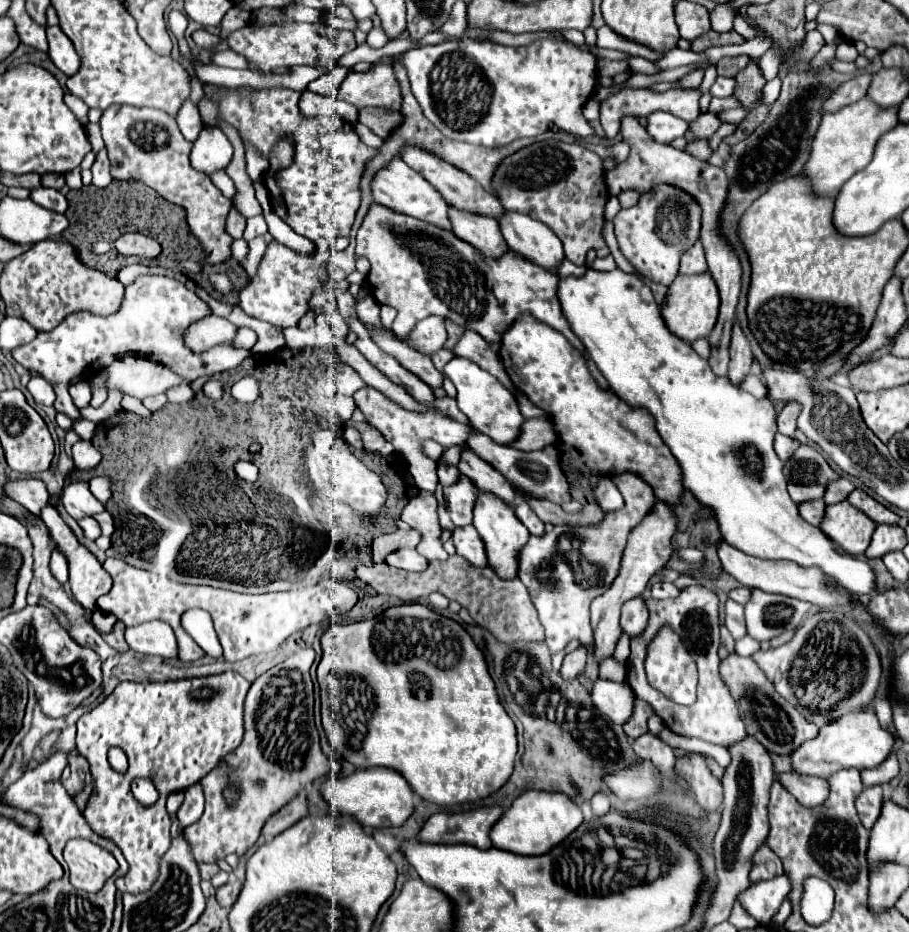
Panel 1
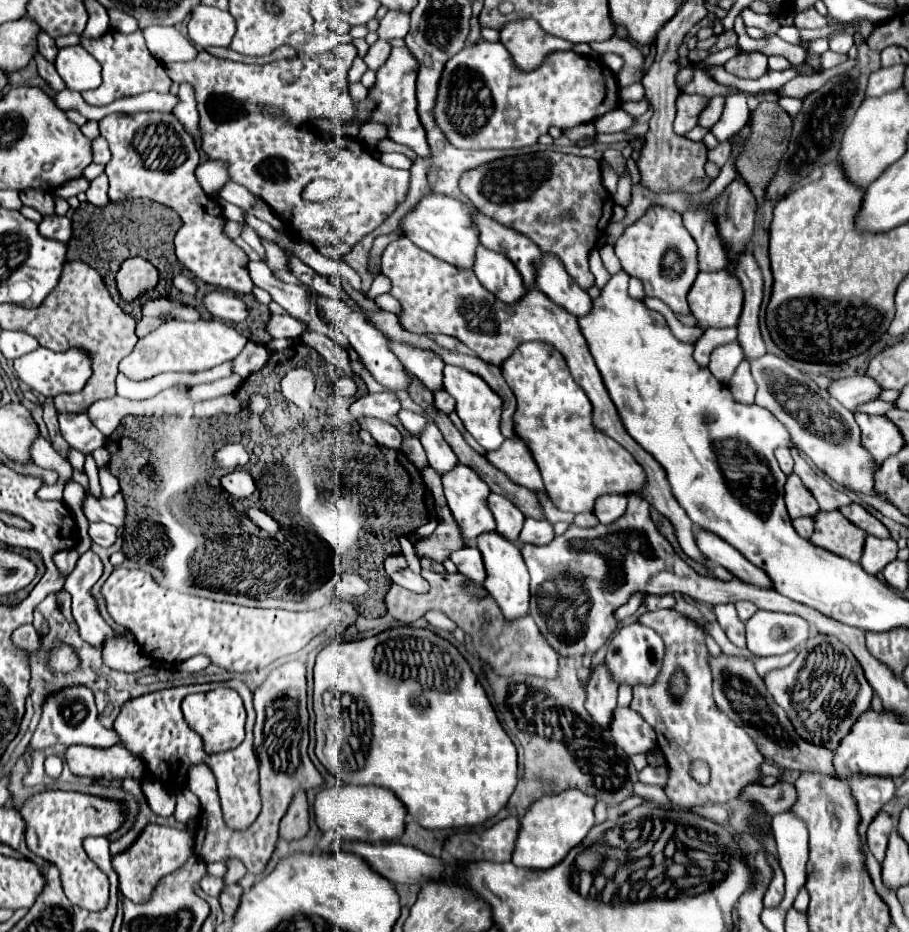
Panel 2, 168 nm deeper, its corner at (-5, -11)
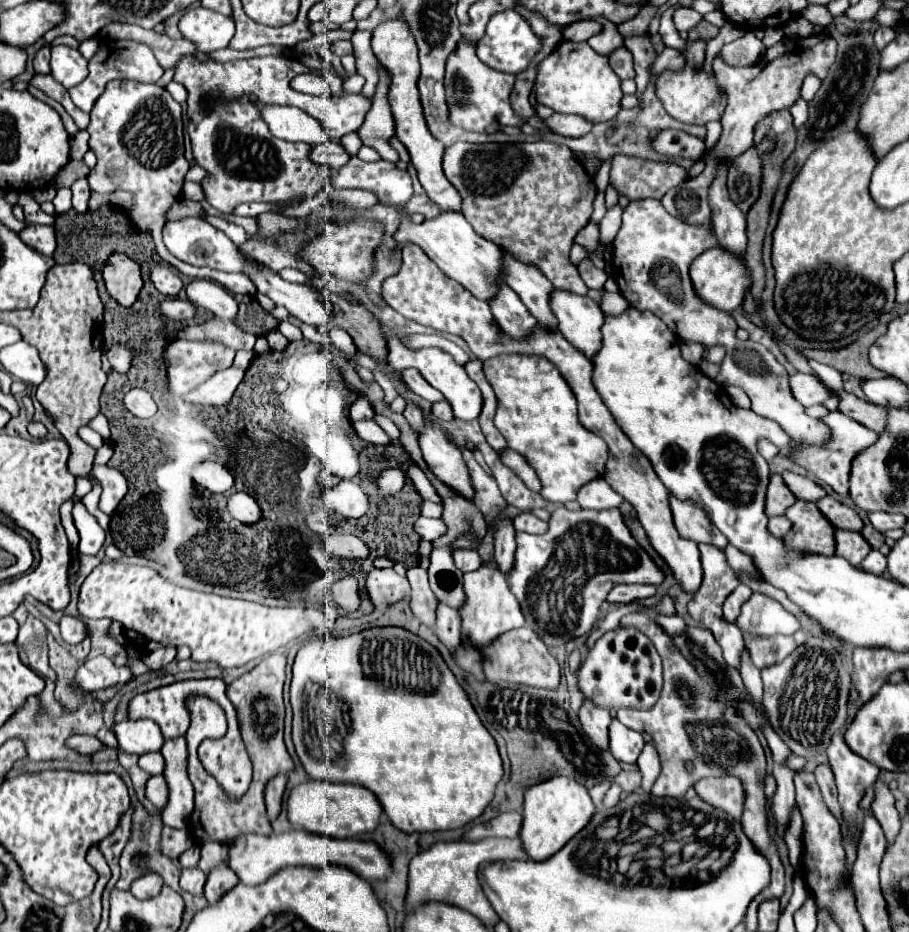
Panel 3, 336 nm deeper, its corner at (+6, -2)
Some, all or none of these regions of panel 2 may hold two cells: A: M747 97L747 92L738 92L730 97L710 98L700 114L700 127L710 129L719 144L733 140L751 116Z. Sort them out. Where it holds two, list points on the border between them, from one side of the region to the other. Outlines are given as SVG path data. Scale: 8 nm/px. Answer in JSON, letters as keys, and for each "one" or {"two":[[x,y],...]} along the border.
{"A":{"two":[[726,97],[719,118],[711,129]]}}

